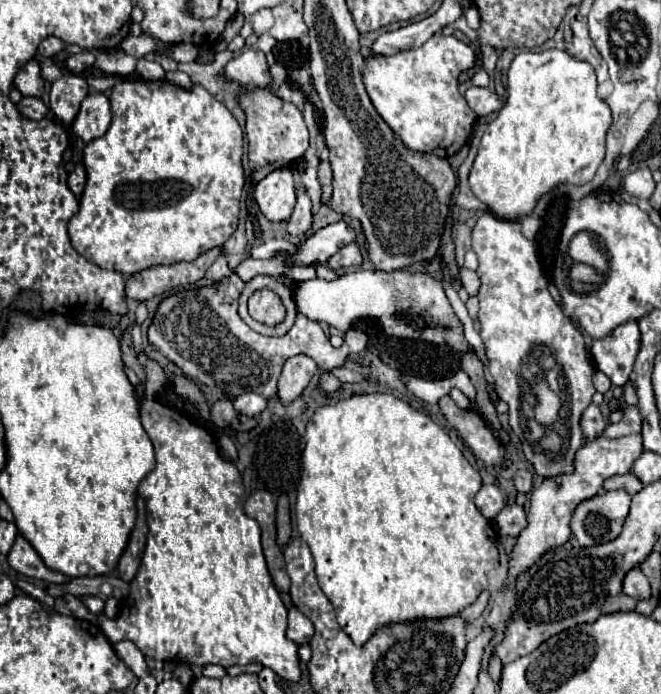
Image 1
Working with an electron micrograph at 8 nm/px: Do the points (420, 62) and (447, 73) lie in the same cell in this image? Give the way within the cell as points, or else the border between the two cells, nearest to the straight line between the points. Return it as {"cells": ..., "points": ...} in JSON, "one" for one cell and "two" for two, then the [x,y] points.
{"cells":"one","points":[[433,66]]}

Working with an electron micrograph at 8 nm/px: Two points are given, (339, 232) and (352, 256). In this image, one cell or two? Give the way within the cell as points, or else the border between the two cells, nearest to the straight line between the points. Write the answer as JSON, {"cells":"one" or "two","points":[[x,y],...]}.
{"cells":"two","points":[[326,265],[329,258],[338,254],[339,250],[355,243]]}

